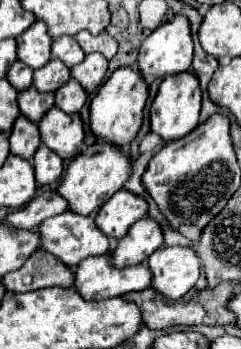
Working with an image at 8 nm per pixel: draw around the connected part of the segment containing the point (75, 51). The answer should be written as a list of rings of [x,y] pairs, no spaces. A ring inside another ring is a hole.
[[[59,37],[53,41],[53,47],[51,47],[51,53],[53,57],[61,59],[67,67],[73,67],[73,65],[79,65],[85,57],[85,53],[81,51],[81,47],[77,45],[75,37]]]

